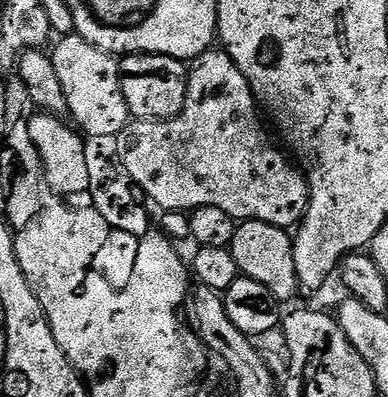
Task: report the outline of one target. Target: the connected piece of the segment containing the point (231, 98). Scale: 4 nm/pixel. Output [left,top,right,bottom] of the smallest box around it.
[116,50,310,230]

